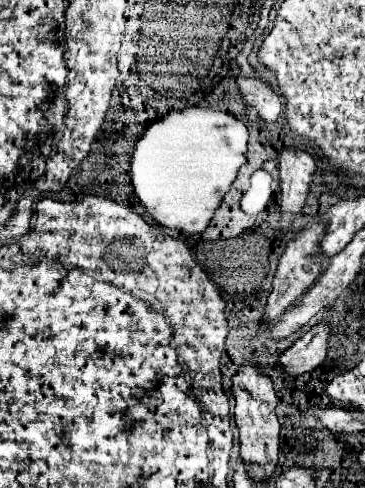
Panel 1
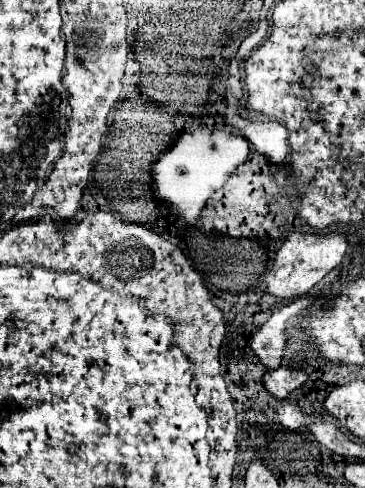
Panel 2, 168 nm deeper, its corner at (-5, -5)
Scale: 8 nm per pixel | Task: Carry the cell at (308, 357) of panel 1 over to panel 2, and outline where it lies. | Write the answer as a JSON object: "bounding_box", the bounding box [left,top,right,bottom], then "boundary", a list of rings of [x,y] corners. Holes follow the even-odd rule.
{"bounding_box":[264,367,308,399],"boundary":[[[278,367],[272,369],[264,375],[264,387],[268,393],[272,393],[278,399],[284,399],[290,391],[300,387],[308,375],[302,369],[288,369],[288,367]]]}

